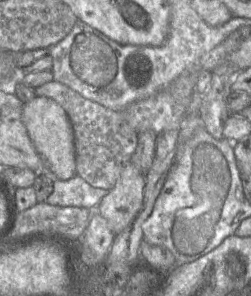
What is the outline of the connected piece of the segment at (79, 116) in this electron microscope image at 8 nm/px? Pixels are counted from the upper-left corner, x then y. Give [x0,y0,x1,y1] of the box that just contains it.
[34,80,137,191]

